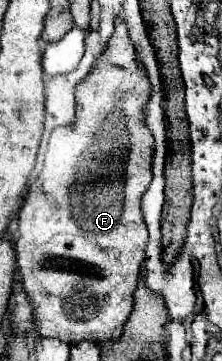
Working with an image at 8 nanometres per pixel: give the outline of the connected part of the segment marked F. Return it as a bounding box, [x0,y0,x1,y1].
[17,17,153,345]

